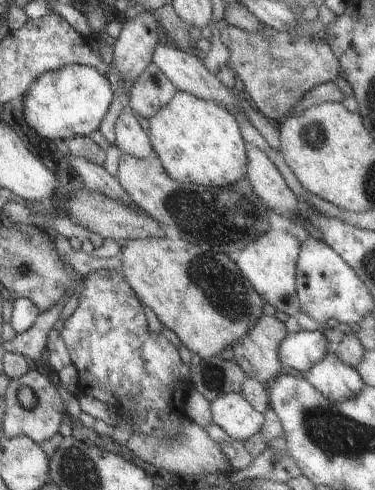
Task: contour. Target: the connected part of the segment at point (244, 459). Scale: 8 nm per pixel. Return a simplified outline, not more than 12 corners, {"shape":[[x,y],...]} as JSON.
{"shape":[[214,423],[201,429],[216,443],[233,470],[255,459],[242,442],[232,440]]}

